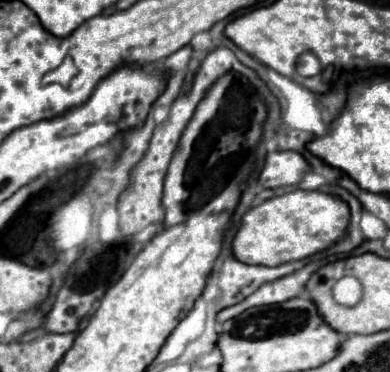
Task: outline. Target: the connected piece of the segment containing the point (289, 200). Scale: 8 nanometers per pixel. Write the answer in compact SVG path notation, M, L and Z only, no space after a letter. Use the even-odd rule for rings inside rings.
M296 189L252 207L242 217L232 249L240 261L250 265L282 265L288 261L300 261L342 241L348 223L350 207L340 197L324 191Z

